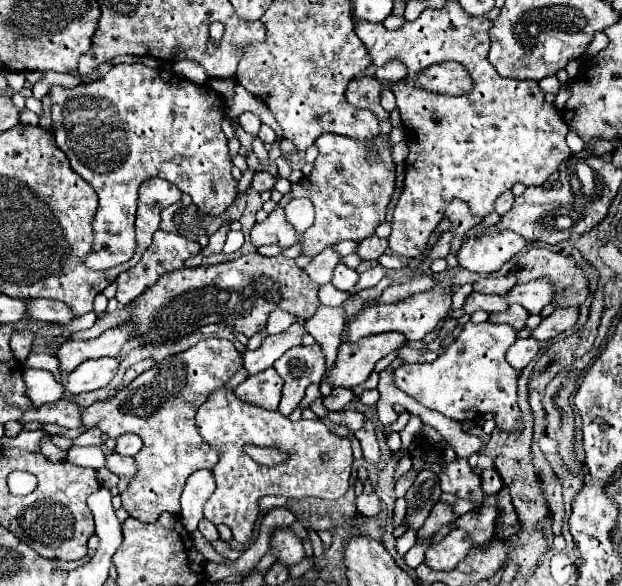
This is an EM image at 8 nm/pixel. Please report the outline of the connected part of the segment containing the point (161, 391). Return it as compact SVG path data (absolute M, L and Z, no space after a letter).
M205 338L185 352L155 362L151 370L139 374L129 386L117 390L115 396L83 410L83 426L95 426L109 438L133 432L143 440L143 448L135 456L139 472L121 494L123 508L133 518L155 522L161 512L177 514L181 510L179 496L187 478L201 468L211 470L219 462L219 452L199 436L195 414L203 400L207 400L215 388L227 384L239 368L243 368L243 358L233 342Z

